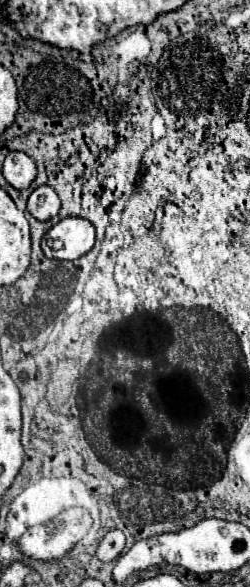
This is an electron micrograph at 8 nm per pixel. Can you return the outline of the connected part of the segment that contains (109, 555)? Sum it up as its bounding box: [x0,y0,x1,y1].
[97,530,125,562]

